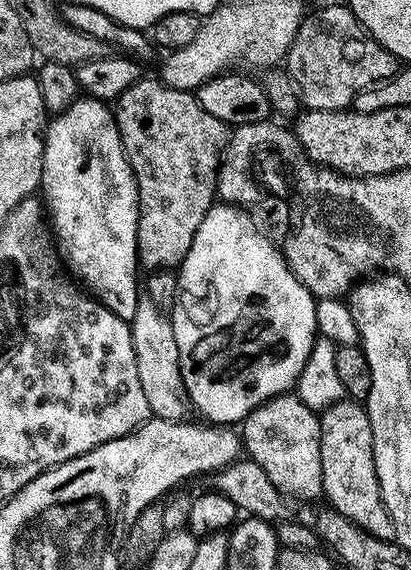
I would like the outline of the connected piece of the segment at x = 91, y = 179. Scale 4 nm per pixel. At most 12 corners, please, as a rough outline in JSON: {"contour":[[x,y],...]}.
{"contour":[[106,102],[48,122],[41,195],[74,278],[130,321],[139,186]]}

